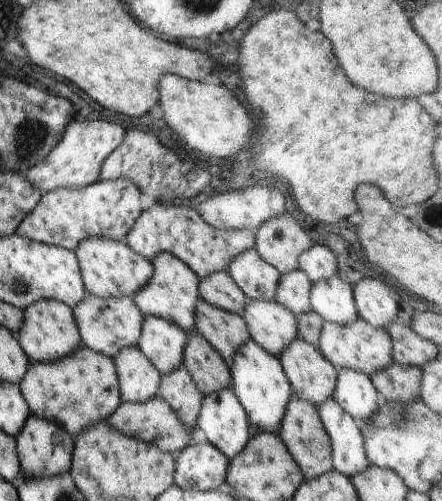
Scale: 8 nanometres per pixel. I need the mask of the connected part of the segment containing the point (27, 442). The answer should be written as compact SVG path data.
M30 415L16 437L20 474L27 477L50 477L70 471L75 439L60 425Z

